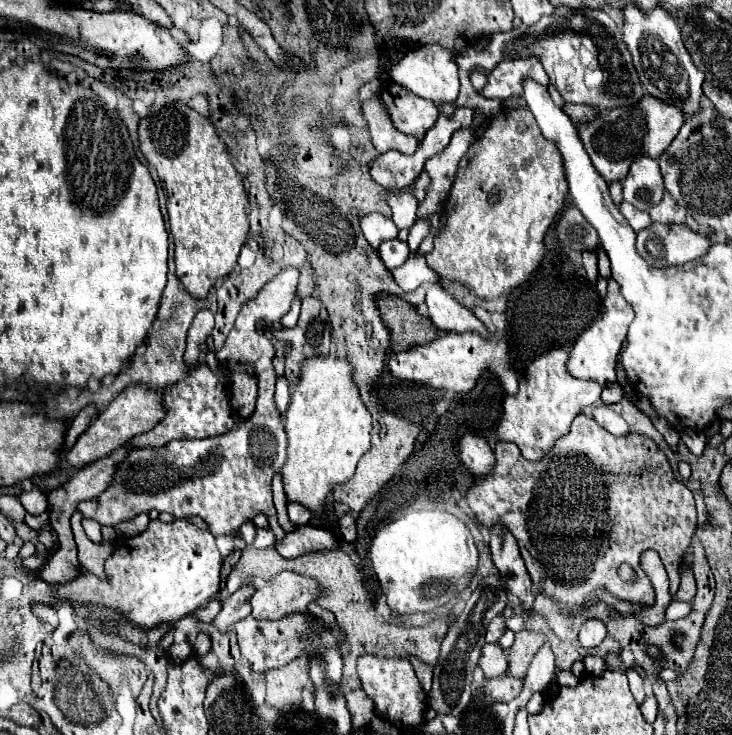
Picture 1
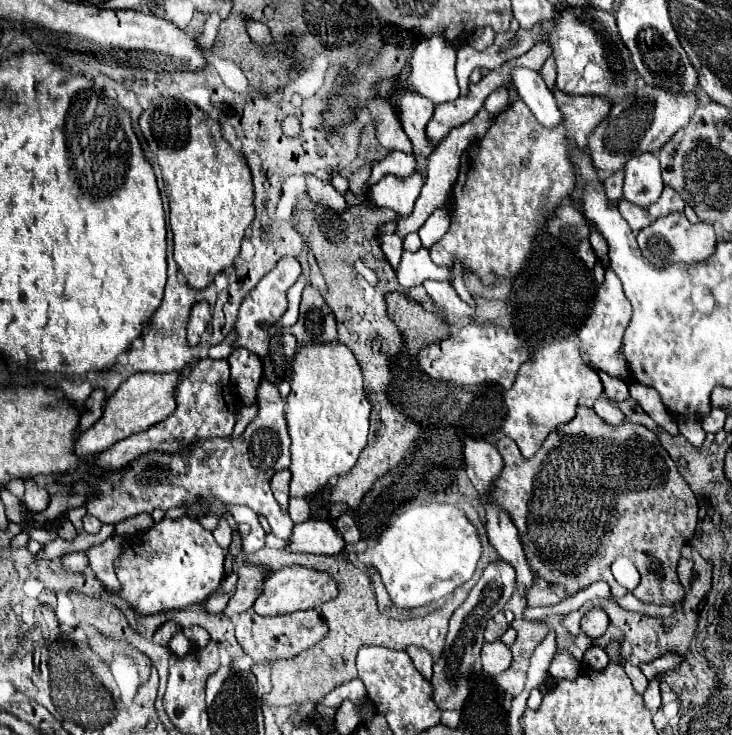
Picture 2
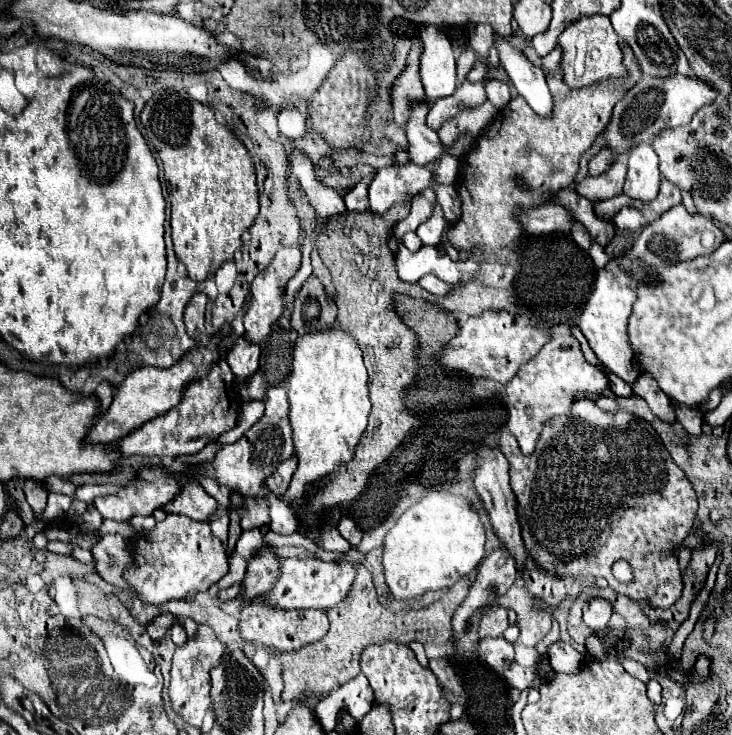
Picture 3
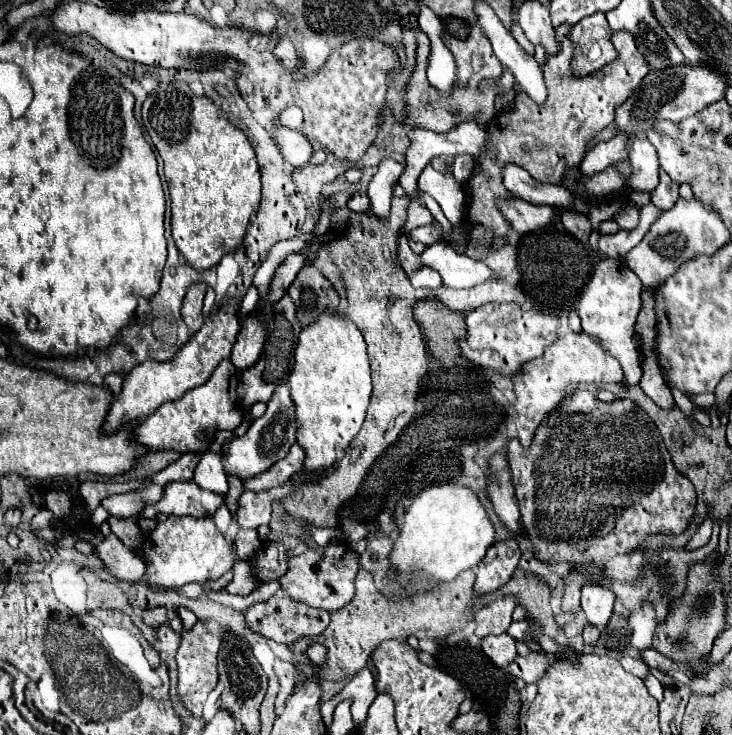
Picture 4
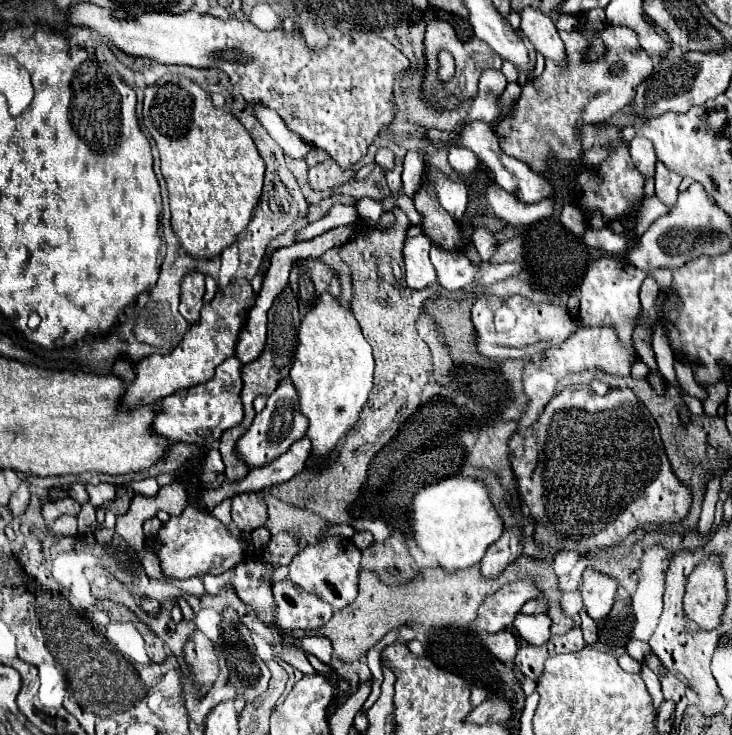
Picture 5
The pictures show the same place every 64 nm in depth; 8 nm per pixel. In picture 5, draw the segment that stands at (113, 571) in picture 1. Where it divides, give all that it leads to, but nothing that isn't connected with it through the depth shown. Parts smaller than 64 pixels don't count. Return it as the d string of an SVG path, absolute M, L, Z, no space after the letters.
M188 506L180 516L172 516L166 524L162 524L154 538L154 550L160 558L162 570L176 578L204 576L206 572L216 576L246 560L242 536L232 534L218 518L212 516L212 512L198 510L194 506Z

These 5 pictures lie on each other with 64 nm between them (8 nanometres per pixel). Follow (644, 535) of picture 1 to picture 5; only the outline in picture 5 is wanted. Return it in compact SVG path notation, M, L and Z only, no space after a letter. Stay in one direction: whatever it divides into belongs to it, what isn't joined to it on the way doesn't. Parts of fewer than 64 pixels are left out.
M568 386L564 388L560 394L556 394L552 398L552 402L542 410L542 414L538 416L538 420L524 432L514 432L510 436L508 448L512 450L510 454L510 462L514 466L514 474L518 476L518 488L520 488L520 496L526 502L526 506L530 508L532 518L536 520L536 532L534 538L538 544L542 544L546 554L558 554L562 550L574 550L574 552L592 552L596 548L606 548L606 546L614 546L618 542L622 542L636 526L640 524L668 524L668 522L676 522L682 520L688 514L690 508L690 490L686 486L682 486L678 482L678 478L674 476L670 462L666 458L660 434L658 434L658 426L656 420L652 418L652 414L648 412L648 408L636 398L636 394L632 392L632 388L610 388L606 396L598 396L596 392L590 390L590 386Z

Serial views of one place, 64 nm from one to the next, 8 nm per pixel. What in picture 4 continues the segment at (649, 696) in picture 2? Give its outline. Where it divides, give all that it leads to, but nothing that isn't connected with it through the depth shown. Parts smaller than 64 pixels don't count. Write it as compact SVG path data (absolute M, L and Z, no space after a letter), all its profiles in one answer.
M646 674L646 678L644 678L644 684L646 684L646 688L648 688L648 692L658 700L658 703L663 700L663 687L652 674Z

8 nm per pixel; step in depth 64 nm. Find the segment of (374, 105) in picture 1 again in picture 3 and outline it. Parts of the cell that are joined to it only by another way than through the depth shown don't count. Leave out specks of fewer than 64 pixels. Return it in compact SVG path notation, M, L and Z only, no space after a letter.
M390 122L388 124L388 128L386 128L386 138L390 138L392 142L396 142L400 148L408 148L408 140L406 140L406 132L404 132L404 128L400 128L400 126L396 126L394 122Z

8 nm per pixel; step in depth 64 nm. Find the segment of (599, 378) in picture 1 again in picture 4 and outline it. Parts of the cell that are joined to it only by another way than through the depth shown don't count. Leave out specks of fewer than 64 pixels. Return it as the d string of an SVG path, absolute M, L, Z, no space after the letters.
M604 258L594 268L590 280L580 292L578 302L578 314L582 318L582 330L596 336L606 352L612 352L620 360L620 366L624 370L624 376L630 384L638 384L642 378L642 366L640 356L634 346L634 322L640 312L640 290L642 282L640 278L624 264L624 260L612 260Z

